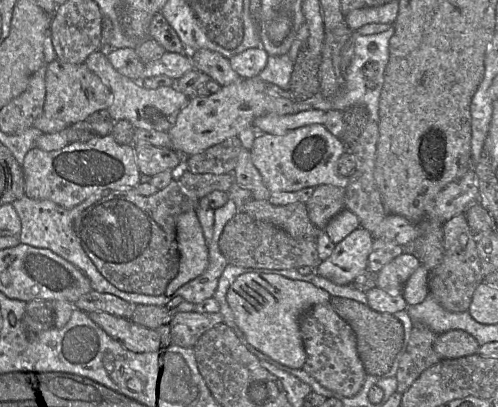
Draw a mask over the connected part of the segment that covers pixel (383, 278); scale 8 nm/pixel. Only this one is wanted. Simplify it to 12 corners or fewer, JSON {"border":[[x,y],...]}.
{"border":[[402,253],[377,272],[377,288],[402,293],[420,265]]}

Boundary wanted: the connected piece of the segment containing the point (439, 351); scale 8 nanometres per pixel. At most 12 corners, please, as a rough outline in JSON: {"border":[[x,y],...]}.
{"border":[[463,330],[439,334],[440,360],[478,354],[477,340]]}

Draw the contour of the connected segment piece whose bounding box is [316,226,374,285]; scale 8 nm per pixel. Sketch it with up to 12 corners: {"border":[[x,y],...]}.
{"border":[[360,226],[335,244],[317,275],[352,284],[367,269],[373,240]]}

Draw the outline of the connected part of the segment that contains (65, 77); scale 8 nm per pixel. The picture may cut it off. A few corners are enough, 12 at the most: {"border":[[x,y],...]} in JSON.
{"border":[[85,63],[46,65],[43,115],[82,122],[112,99]]}

